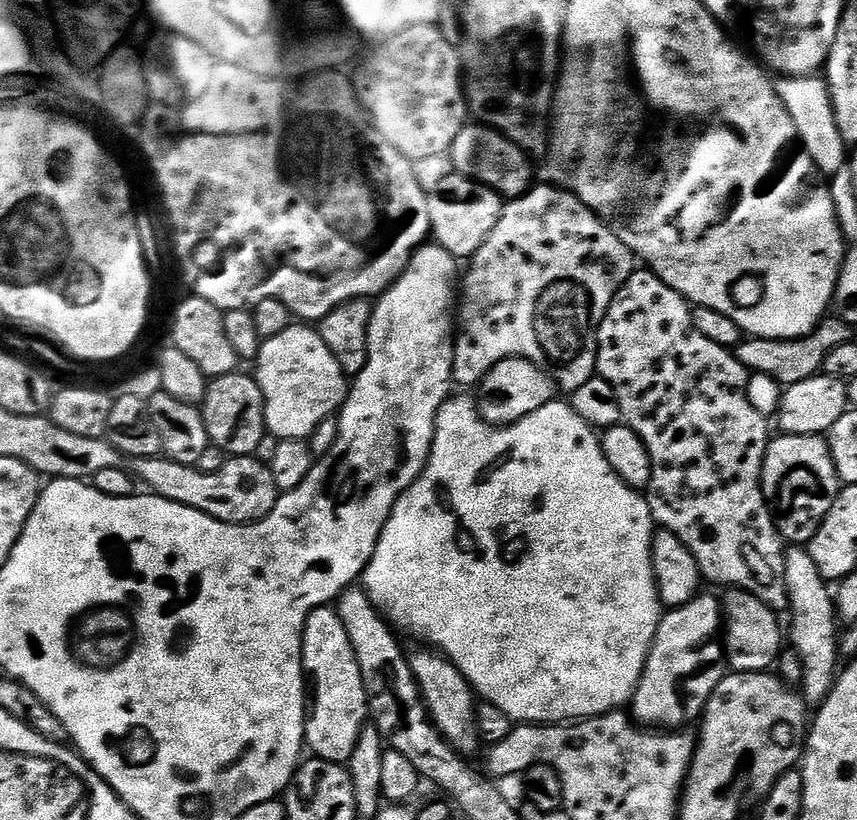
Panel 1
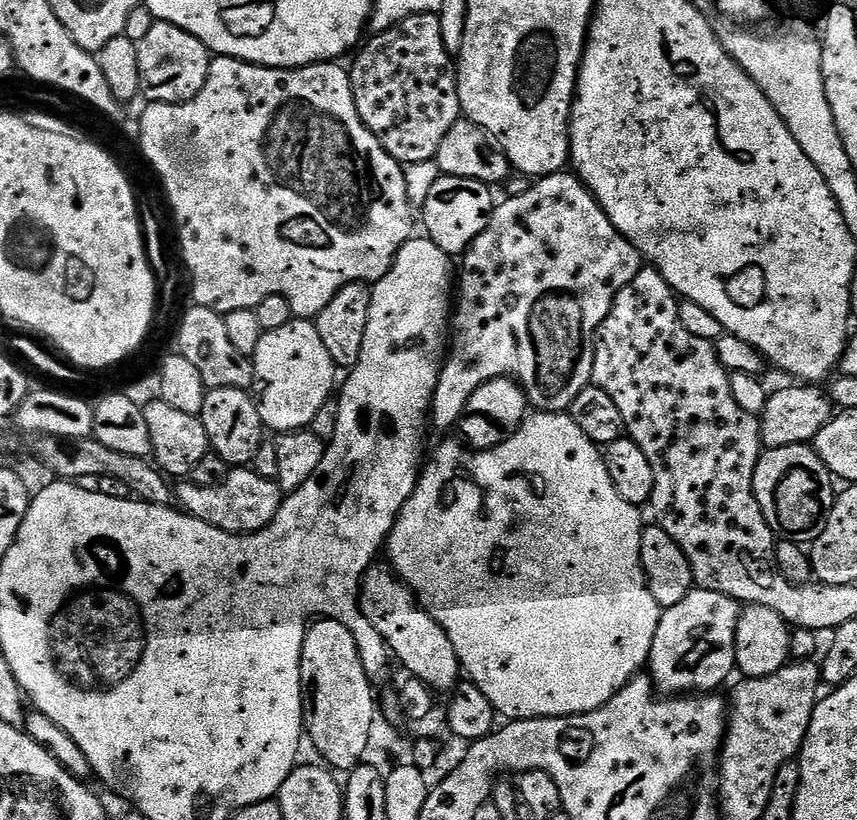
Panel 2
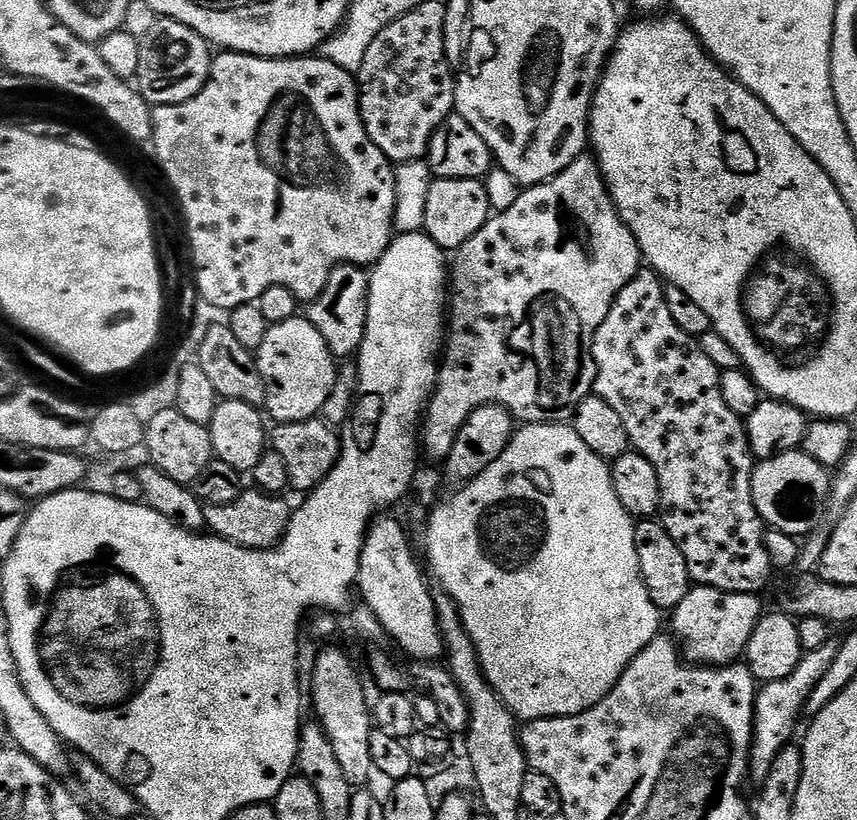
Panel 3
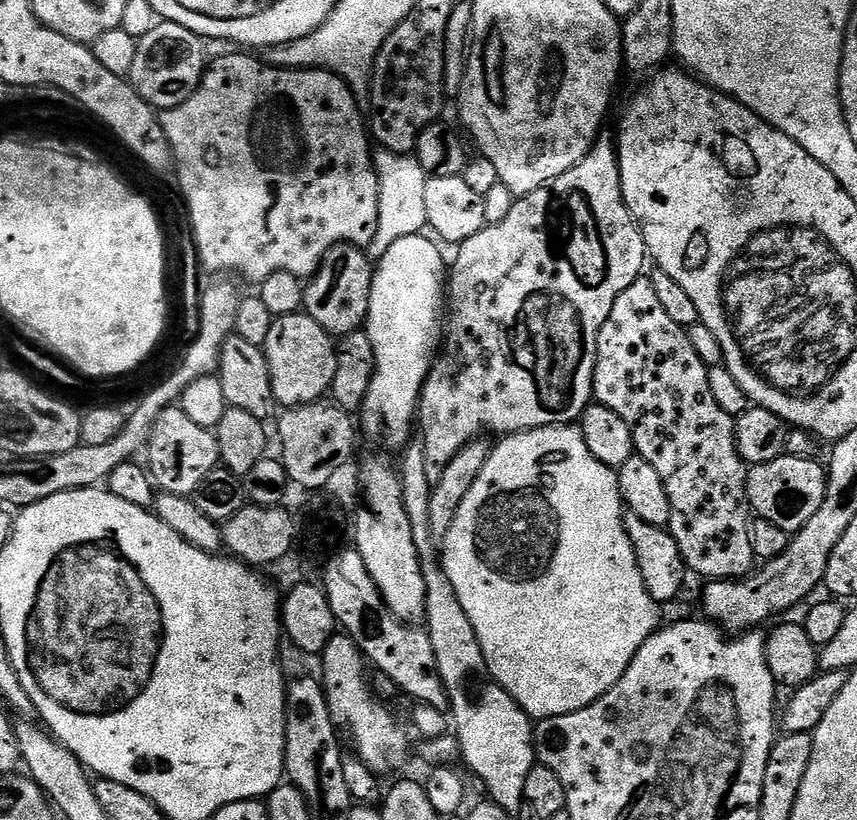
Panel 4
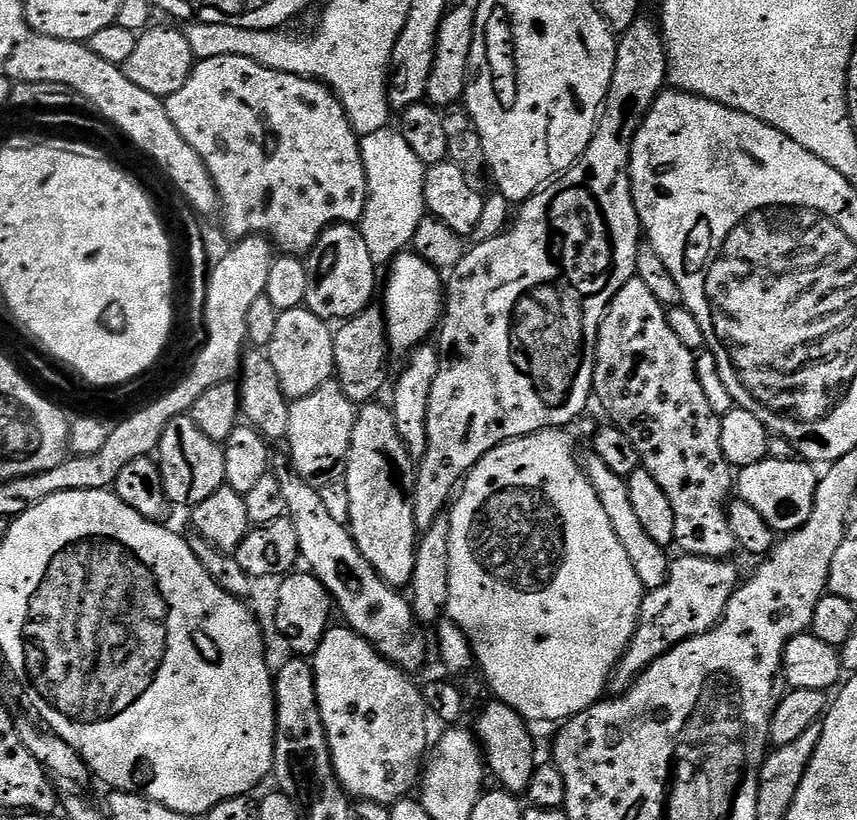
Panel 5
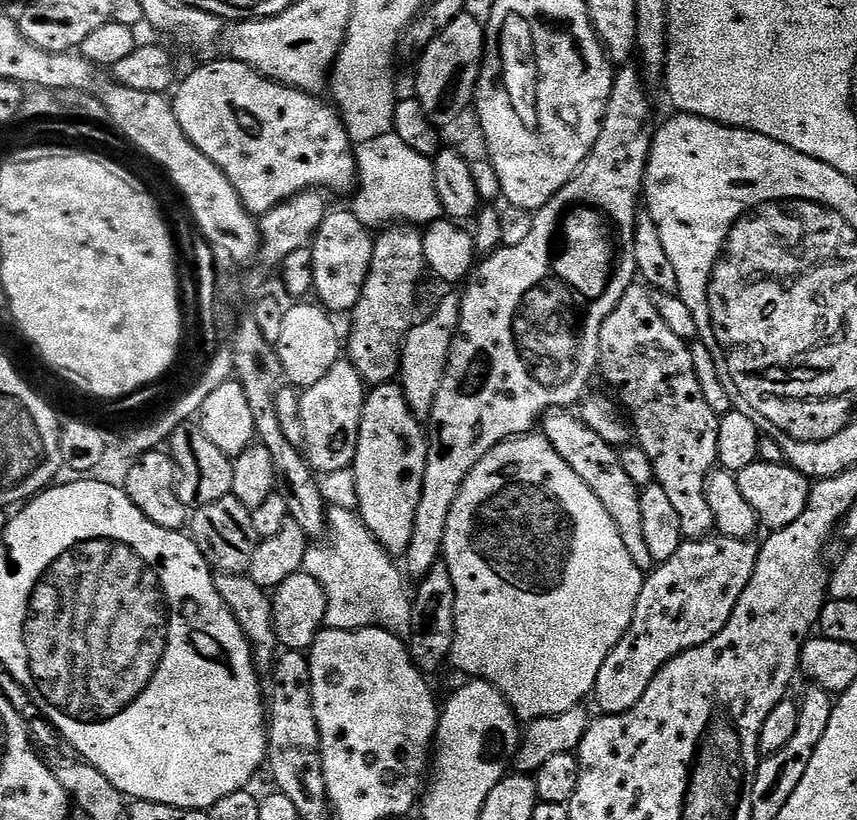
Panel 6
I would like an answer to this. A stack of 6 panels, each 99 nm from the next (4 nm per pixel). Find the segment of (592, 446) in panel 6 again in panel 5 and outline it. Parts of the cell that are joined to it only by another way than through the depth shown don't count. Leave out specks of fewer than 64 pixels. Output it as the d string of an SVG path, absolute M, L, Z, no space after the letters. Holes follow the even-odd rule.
M594 454L583 457L582 467L588 476L588 481L594 486L594 492L598 494L602 502L602 510L606 510L606 515L610 517L610 526L614 526L614 534L618 534L618 542L622 542L627 556L630 557L630 563L634 566L634 574L638 574L638 582L642 582L645 590L662 586L662 582L666 582L668 577L670 556L664 553L667 552L665 545L654 542L654 538L646 534L646 529L642 526L642 521L630 502L627 479L614 474L614 470L610 470L610 466L606 466L606 462L602 462L602 458Z

